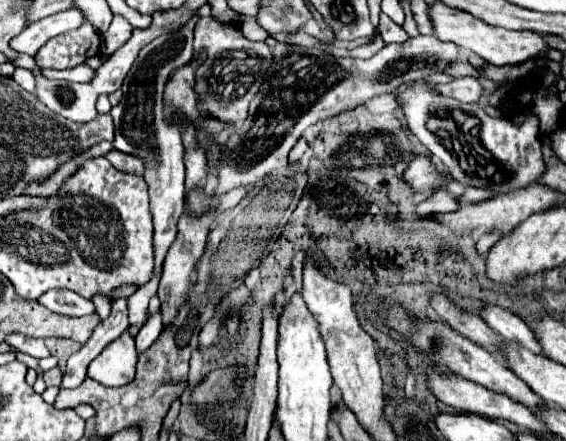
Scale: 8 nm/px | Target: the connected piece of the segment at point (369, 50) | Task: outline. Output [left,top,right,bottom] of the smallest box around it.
[350,35,384,57]

